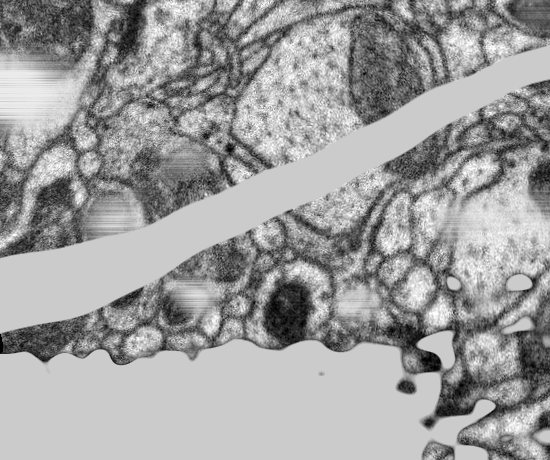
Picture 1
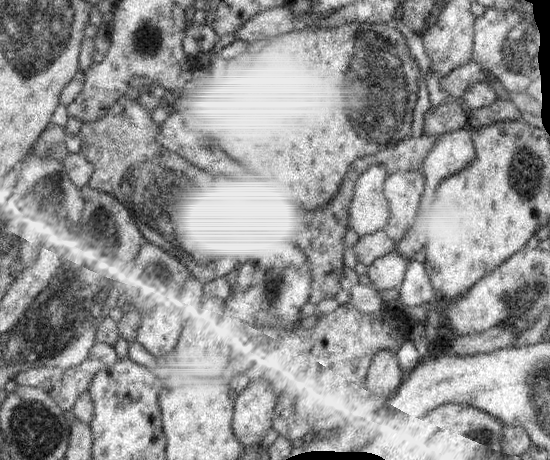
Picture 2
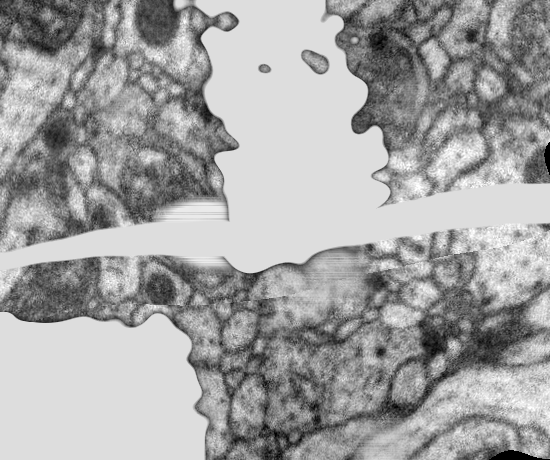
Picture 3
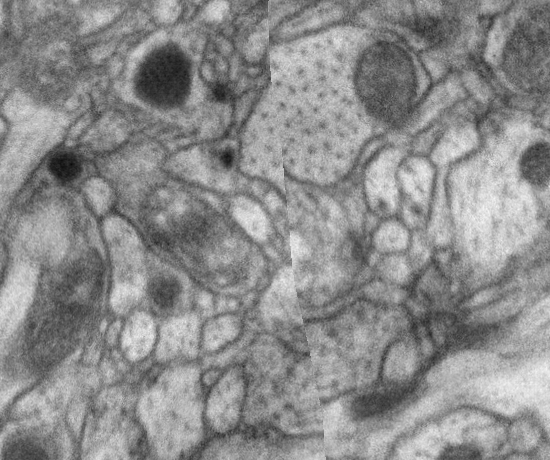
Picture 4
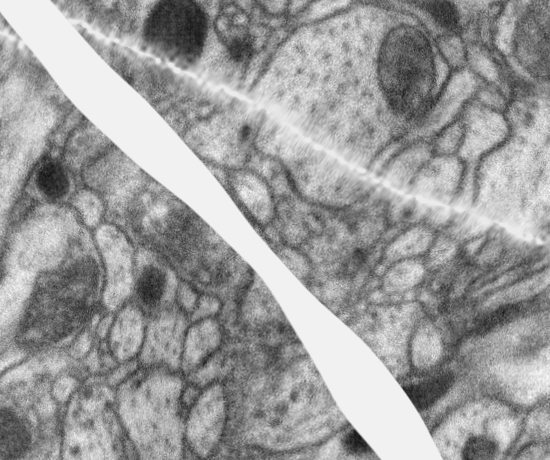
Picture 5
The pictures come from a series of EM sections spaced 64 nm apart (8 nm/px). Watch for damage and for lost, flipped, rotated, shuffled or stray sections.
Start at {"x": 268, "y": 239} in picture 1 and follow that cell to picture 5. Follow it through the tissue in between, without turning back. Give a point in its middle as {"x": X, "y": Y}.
{"x": 253, "y": 194}

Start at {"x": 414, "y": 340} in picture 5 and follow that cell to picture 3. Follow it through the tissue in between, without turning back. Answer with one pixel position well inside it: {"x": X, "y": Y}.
{"x": 408, "y": 387}

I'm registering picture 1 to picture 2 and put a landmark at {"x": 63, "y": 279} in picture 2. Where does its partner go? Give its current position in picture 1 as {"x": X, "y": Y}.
{"x": 25, "y": 243}

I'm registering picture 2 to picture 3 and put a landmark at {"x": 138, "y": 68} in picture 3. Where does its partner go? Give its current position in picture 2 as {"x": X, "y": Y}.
{"x": 130, "y": 88}

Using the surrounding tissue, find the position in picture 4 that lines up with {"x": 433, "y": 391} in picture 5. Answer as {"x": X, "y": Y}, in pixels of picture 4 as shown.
{"x": 400, "y": 401}

